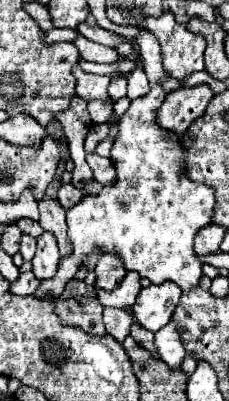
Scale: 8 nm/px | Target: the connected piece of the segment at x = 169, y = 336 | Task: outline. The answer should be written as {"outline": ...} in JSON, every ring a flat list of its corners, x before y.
{"outline":[[170,320,160,332,154,334,156,336,156,350,158,356,170,366,170,368,178,368,184,360,184,344,180,338,180,332,176,332,176,324]]}

